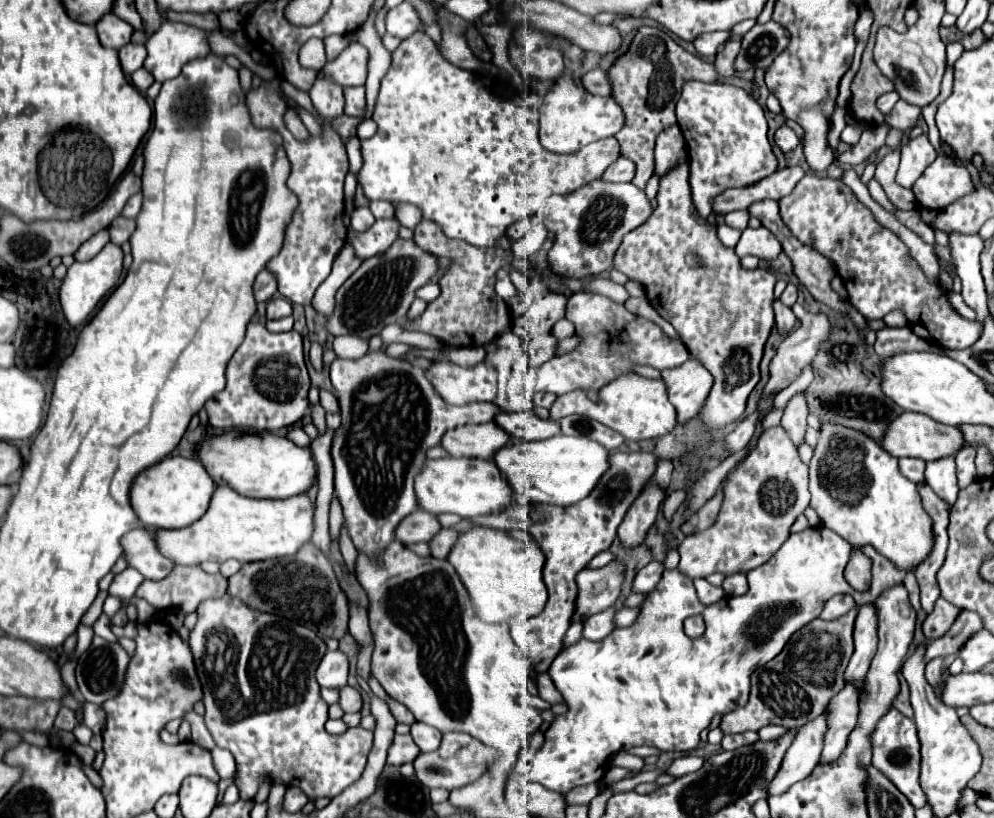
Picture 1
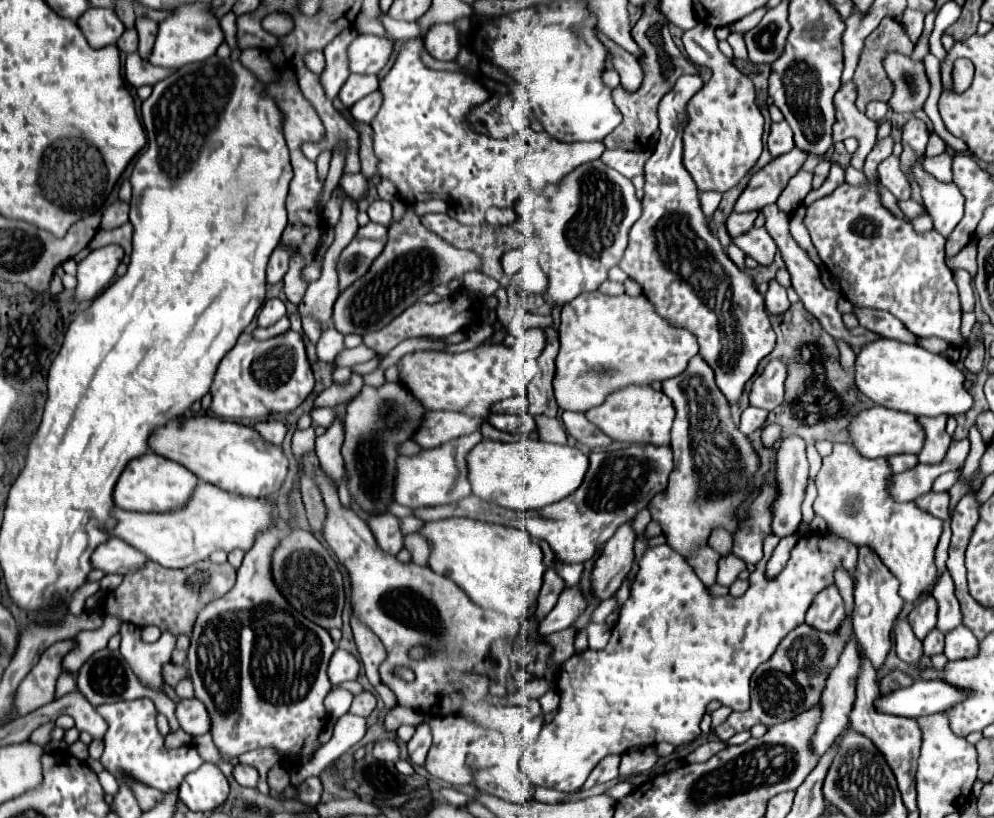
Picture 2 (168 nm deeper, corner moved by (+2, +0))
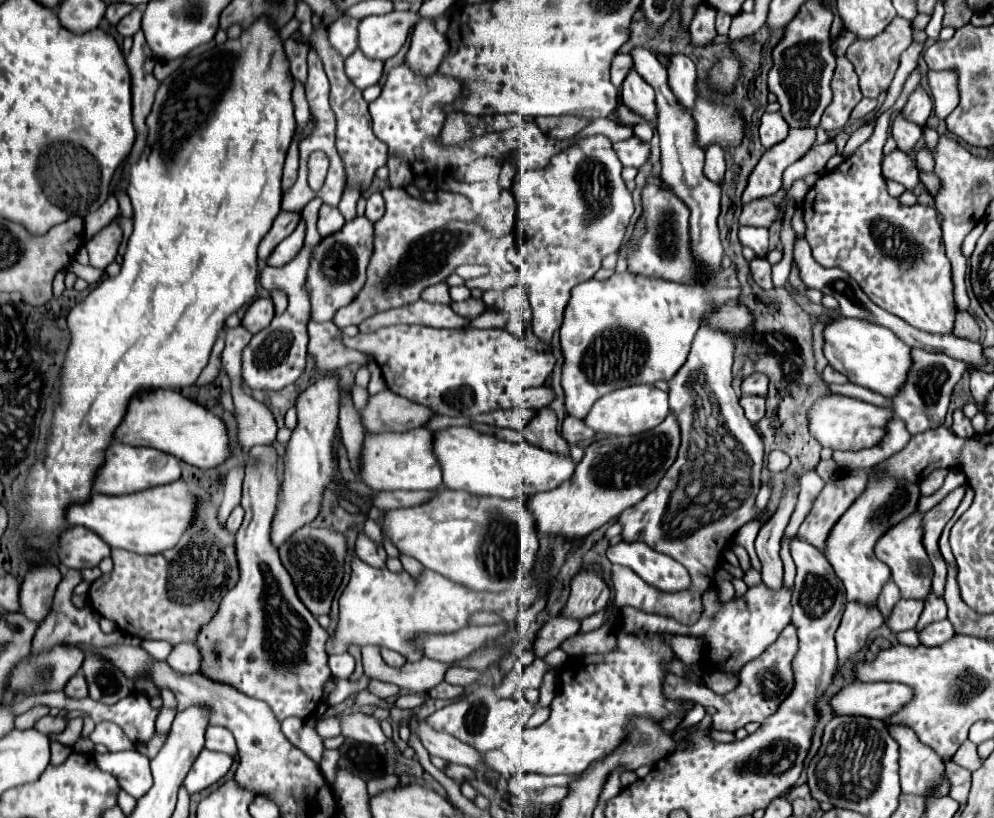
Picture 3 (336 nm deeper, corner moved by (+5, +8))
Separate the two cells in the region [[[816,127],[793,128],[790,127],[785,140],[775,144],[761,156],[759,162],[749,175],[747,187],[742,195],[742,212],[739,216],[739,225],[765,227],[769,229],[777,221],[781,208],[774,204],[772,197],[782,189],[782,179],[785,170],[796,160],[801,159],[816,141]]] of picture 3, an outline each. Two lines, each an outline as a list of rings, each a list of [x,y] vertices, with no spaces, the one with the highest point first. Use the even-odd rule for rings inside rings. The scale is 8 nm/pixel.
[[[790,127],[785,140],[766,149],[749,175],[742,195],[743,204],[760,198],[772,198],[777,194],[782,189],[785,170],[814,146],[815,136],[816,127]]]
[[[760,198],[753,200],[750,204],[742,206],[739,216],[739,225],[765,227],[769,229],[777,221],[781,208],[771,201],[772,198]]]

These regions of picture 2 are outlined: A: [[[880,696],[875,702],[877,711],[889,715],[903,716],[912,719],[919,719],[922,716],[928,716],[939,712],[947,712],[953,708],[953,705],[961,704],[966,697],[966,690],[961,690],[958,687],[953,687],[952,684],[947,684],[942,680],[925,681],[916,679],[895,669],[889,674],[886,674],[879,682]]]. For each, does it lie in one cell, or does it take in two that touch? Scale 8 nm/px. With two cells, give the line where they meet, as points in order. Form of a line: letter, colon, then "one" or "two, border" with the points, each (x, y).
A: two, border (915, 681), (906, 686), (896, 688), (885, 695), (881, 695)

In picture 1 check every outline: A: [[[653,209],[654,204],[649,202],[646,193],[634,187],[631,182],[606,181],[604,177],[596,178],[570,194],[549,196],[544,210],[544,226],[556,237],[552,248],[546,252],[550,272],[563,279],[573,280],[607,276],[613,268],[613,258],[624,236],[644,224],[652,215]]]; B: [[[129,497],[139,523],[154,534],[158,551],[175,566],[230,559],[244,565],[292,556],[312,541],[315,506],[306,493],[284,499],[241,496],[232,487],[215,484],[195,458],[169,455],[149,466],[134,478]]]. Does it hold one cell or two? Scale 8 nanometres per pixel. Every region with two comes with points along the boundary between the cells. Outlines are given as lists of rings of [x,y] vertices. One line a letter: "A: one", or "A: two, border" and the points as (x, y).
A: one
B: two, border (217, 485), (205, 512), (197, 519), (184, 527), (158, 527), (150, 530)

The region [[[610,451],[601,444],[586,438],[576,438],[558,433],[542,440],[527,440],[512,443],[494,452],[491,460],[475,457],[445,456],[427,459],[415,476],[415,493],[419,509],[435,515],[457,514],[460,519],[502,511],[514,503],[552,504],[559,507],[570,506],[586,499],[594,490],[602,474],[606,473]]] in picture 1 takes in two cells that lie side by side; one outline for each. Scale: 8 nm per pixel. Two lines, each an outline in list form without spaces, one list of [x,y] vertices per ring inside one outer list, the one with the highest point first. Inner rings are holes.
[[[558,433],[542,440],[512,443],[494,452],[491,461],[510,485],[519,504],[570,506],[586,499],[602,474],[606,473],[610,451],[586,438]]]
[[[475,457],[427,459],[416,473],[415,493],[419,509],[435,515],[457,514],[460,519],[496,513],[517,503],[511,494],[510,485],[493,461]]]

